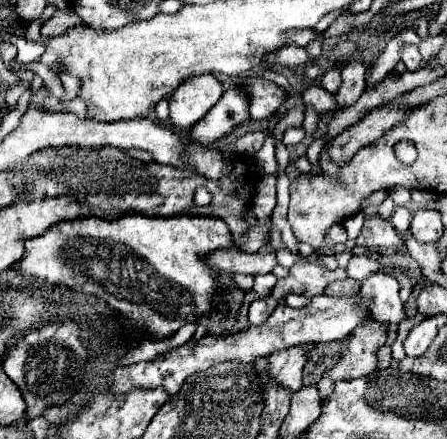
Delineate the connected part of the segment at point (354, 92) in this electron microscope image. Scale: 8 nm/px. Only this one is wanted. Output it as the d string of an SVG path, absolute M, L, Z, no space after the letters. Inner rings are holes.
M352 54L350 60L346 62L346 66L342 68L342 86L336 92L338 108L352 106L360 98L360 94L366 90L364 72L366 72L366 66L364 66L362 58L358 54Z

